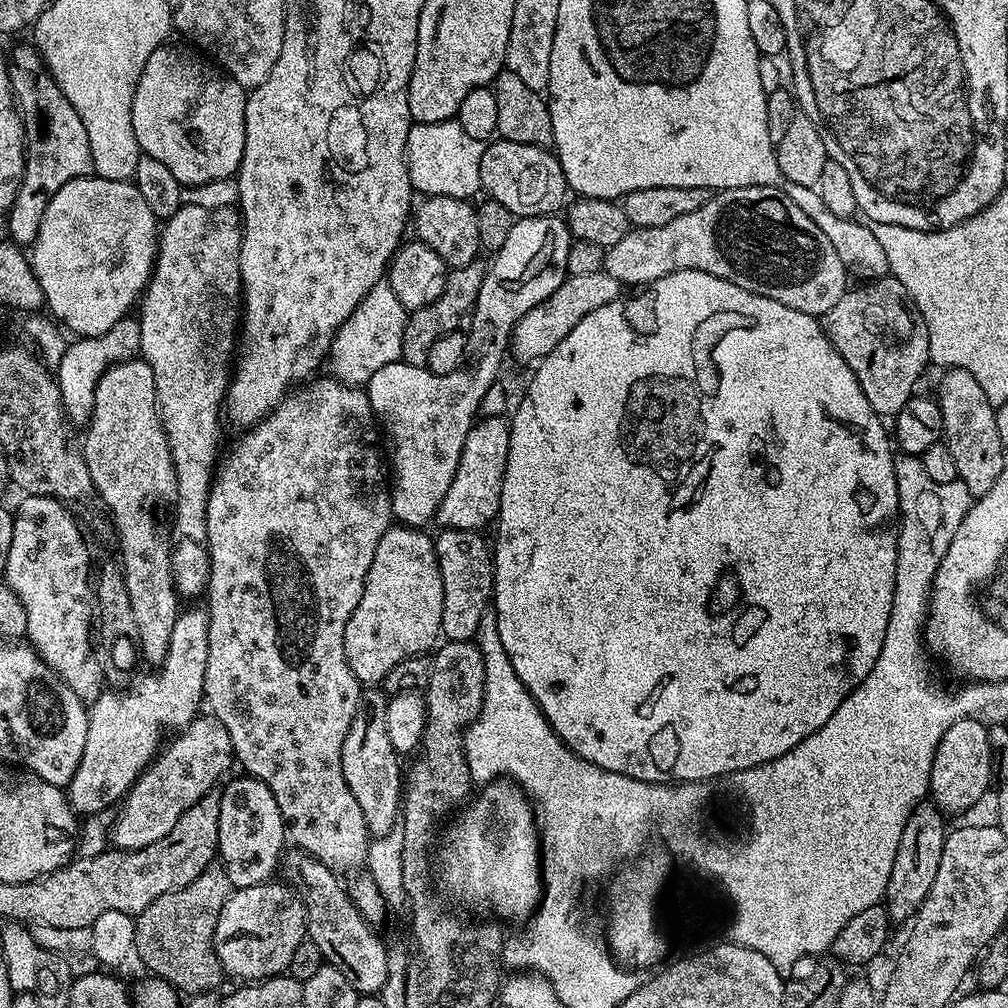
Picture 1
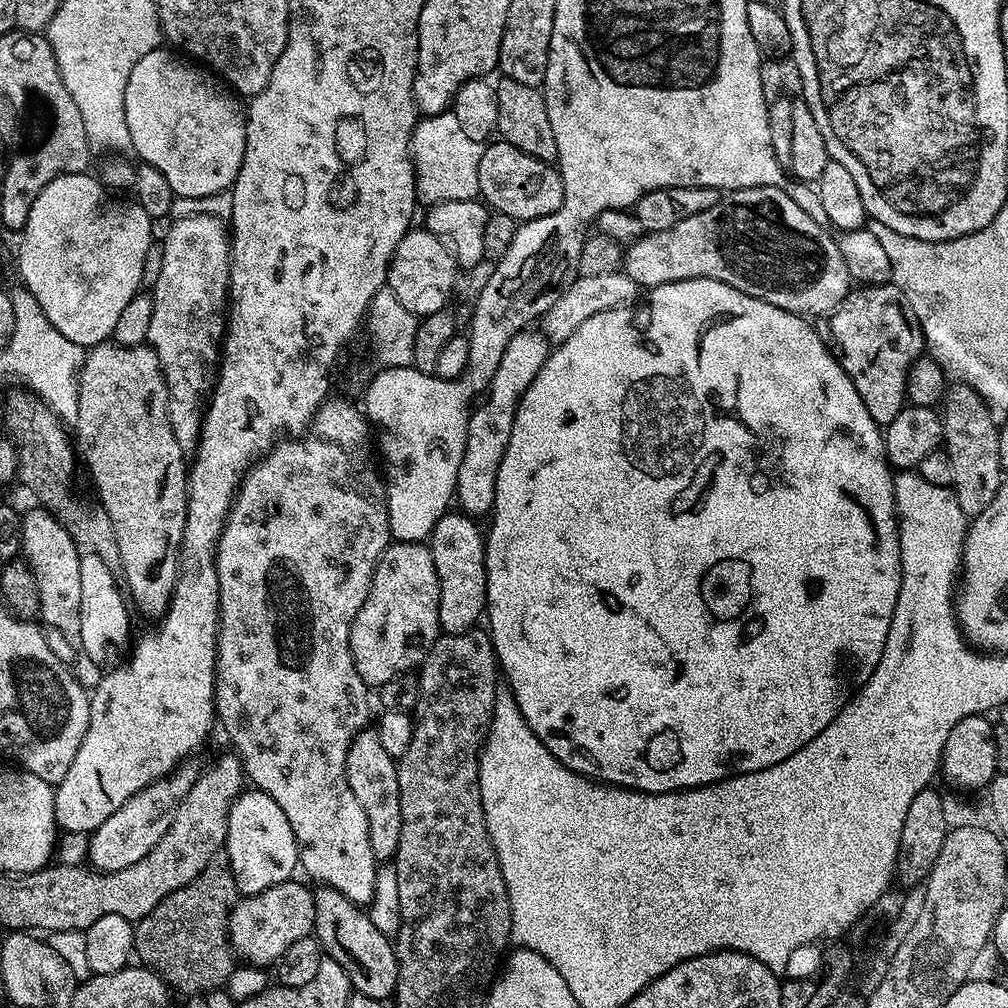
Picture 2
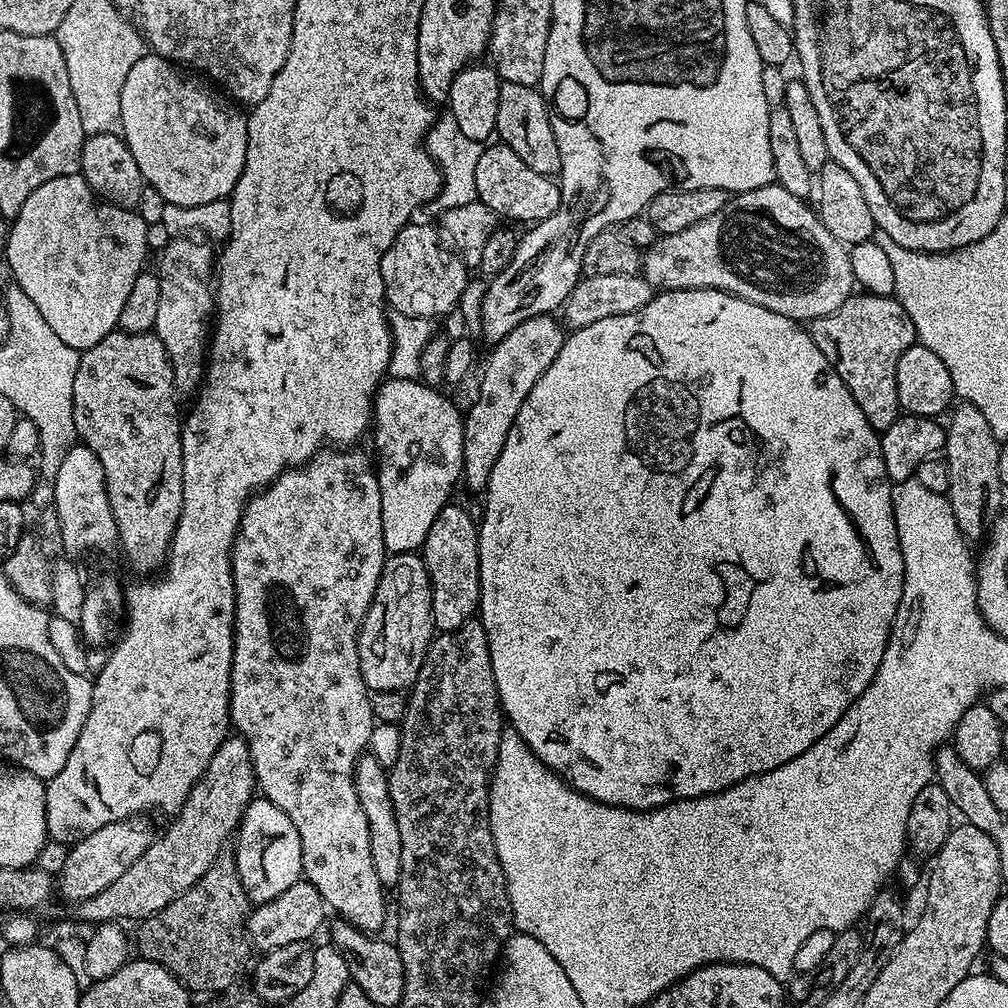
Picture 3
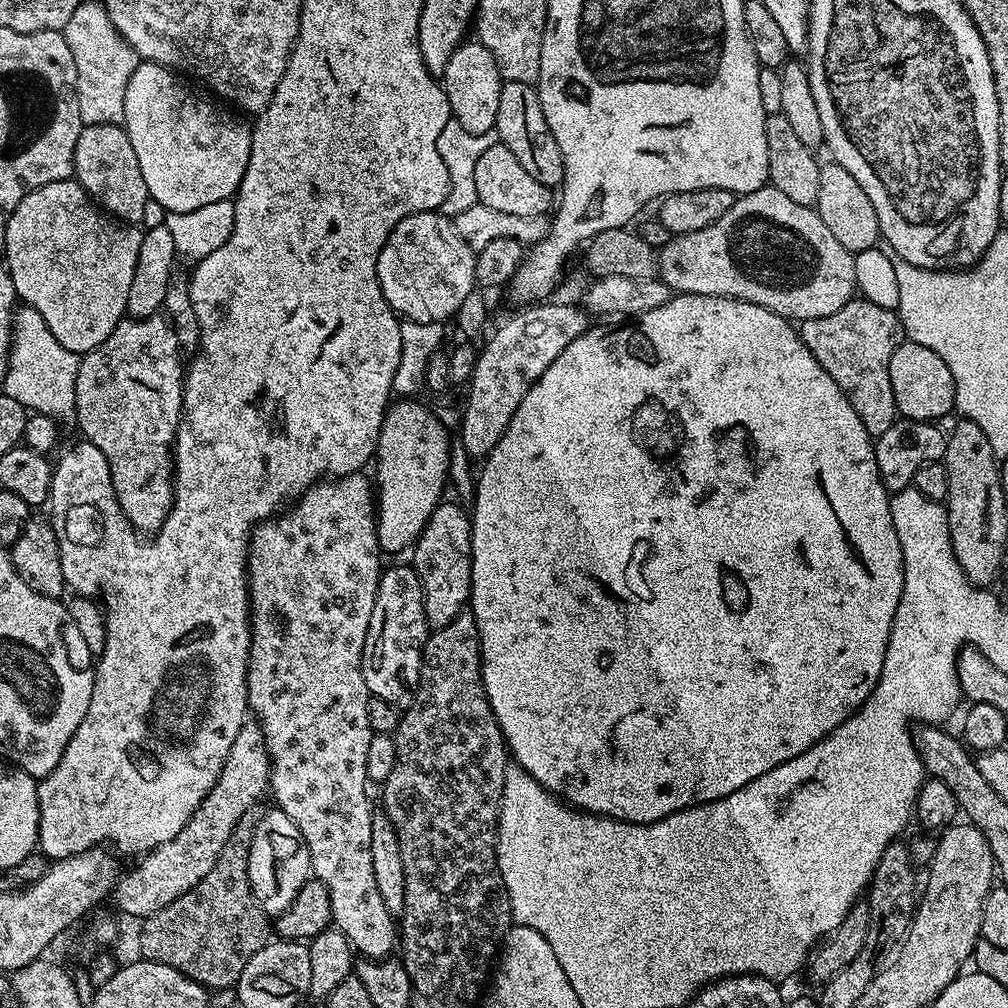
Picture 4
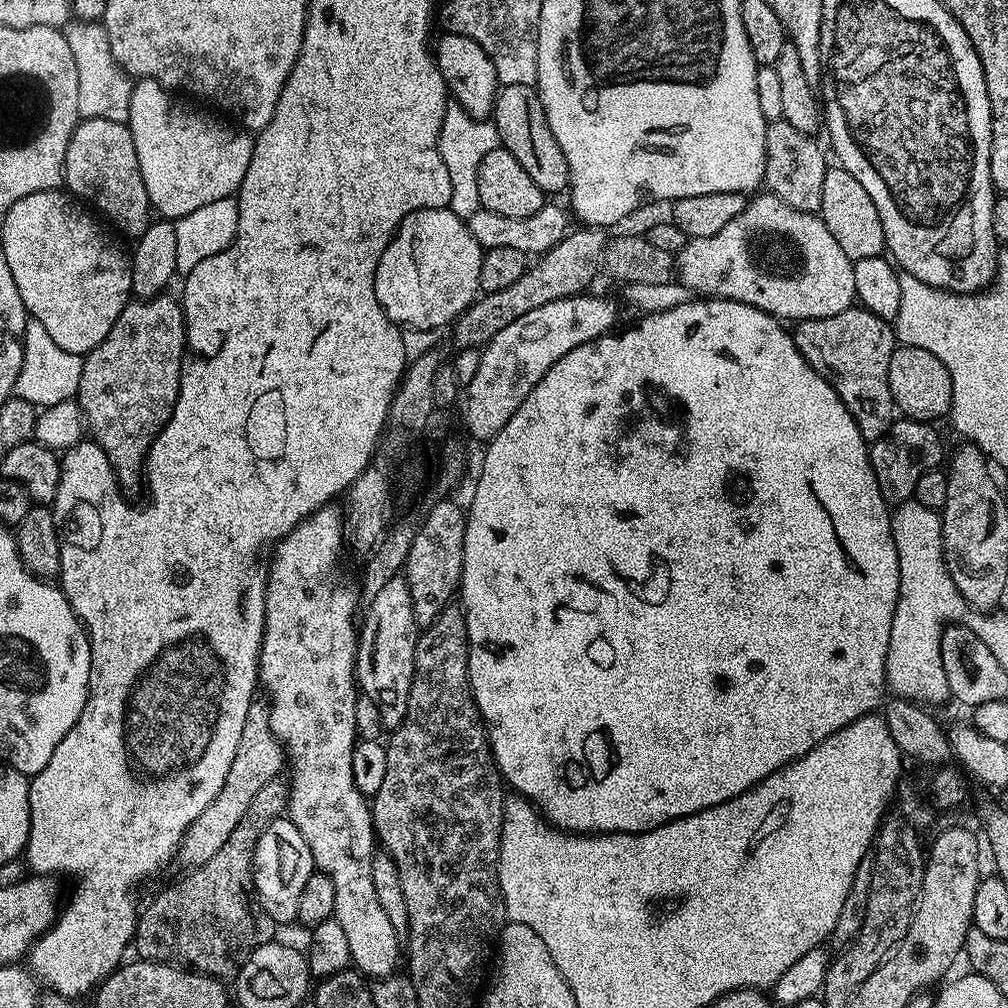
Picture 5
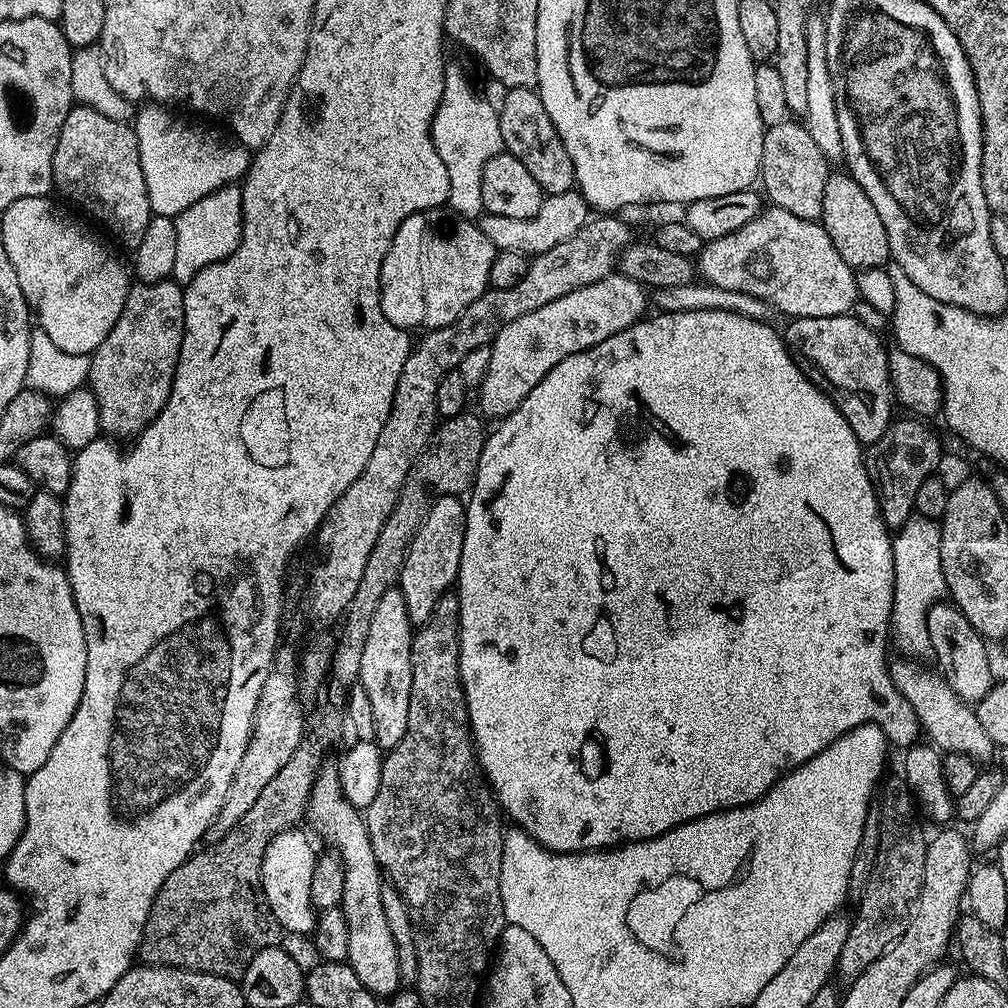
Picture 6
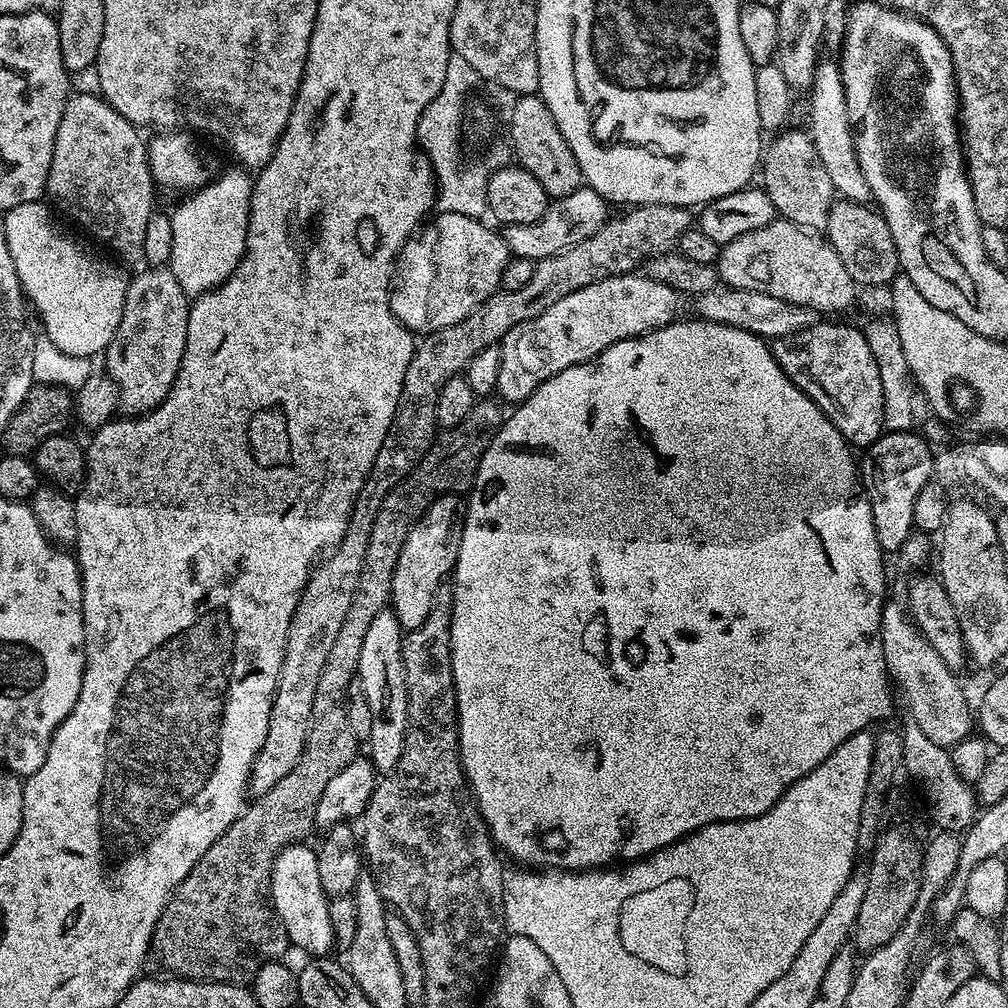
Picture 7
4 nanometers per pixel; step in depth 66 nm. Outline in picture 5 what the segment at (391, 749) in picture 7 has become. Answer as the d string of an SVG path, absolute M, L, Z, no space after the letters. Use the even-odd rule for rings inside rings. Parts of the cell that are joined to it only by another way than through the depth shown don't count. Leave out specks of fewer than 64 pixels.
M403 575L390 578L374 598L367 601L368 613L363 613L358 628L356 646L356 679L363 695L374 698L382 710L384 727L394 730L406 718L412 675L416 669L416 637L418 625L414 618L414 602L410 600L410 586Z

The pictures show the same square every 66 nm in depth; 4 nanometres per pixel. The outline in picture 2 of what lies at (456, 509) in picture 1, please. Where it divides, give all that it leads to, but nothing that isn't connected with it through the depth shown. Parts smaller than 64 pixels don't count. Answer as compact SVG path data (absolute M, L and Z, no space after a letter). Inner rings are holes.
M520 330L514 338L510 338L510 346L506 346L502 362L498 362L498 370L494 370L494 378L487 386L488 401L481 408L473 407L468 418L466 450L462 454L462 466L458 466L454 497L459 511L473 518L487 517L491 513L498 482L498 466L502 466L502 458L510 442L516 407L520 405L520 398L530 382L534 382L538 370L542 370L542 366L548 361L549 355L550 345L543 331Z

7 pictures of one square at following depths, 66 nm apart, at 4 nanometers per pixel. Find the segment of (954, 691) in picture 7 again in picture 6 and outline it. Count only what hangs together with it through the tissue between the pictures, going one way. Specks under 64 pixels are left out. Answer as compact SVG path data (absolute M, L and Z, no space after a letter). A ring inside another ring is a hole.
M912 658L893 659L888 666L888 673L895 688L914 706L915 716L918 717L921 731L939 751L943 753L965 753L977 762L990 759L996 746L986 735L986 730L979 725L975 709L965 700L958 698L953 688L946 682L939 671L927 672L919 668L917 661Z

